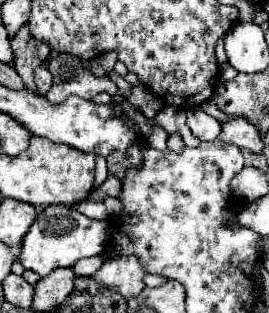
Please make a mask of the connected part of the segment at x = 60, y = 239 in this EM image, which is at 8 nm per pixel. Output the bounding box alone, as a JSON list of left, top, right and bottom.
[17,205,109,277]

